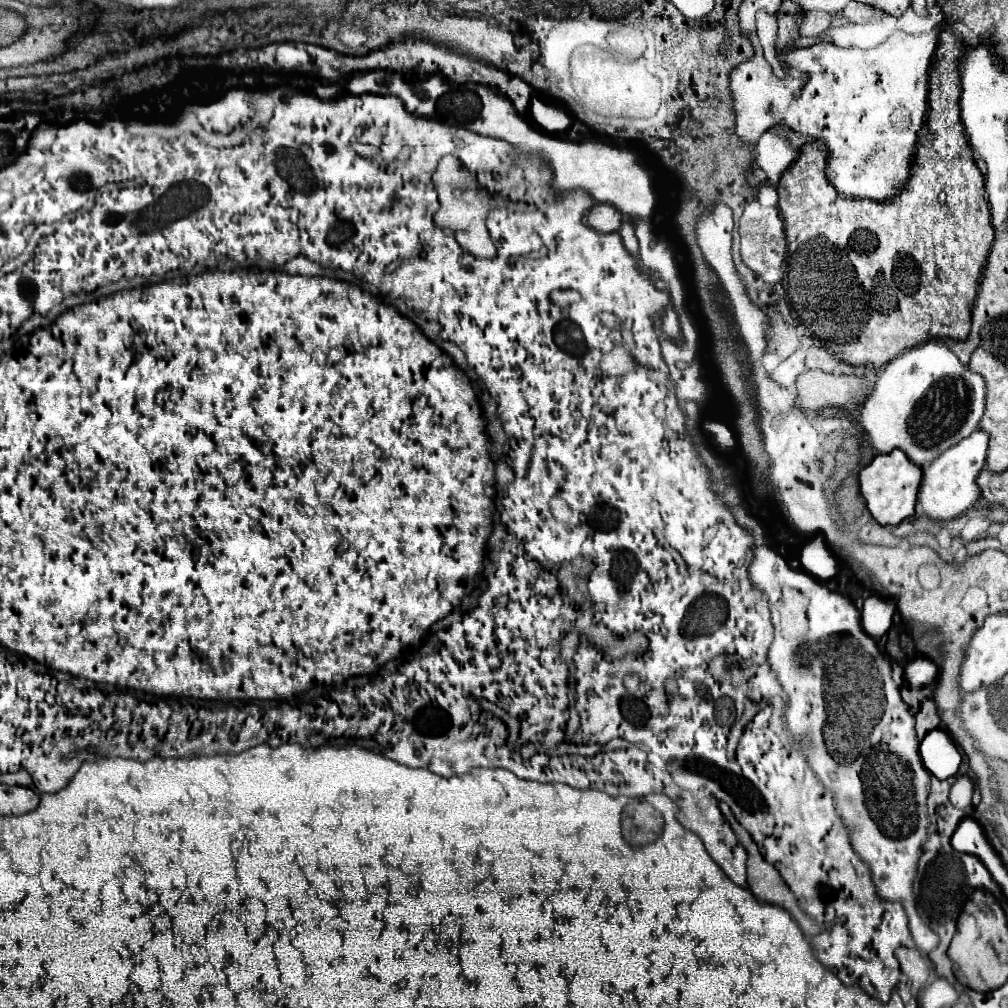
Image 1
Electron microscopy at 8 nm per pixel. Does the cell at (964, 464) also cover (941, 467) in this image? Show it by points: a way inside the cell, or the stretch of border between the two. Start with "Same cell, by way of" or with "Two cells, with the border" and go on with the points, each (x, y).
Same cell, by way of (951, 457)

